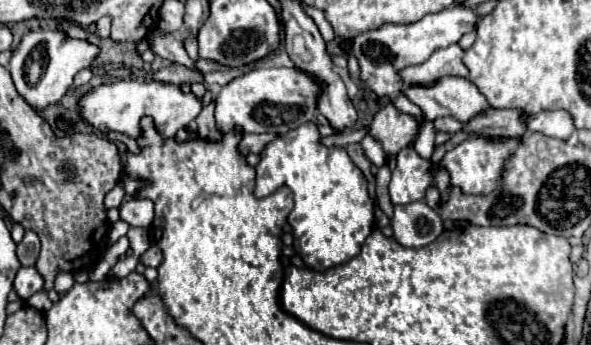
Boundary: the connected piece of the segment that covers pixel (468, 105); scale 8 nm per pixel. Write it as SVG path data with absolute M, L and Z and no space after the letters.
M442 77L434 87L406 87L404 93L422 107L426 119L450 115L460 123L468 123L480 111L490 109L478 87L464 77Z

